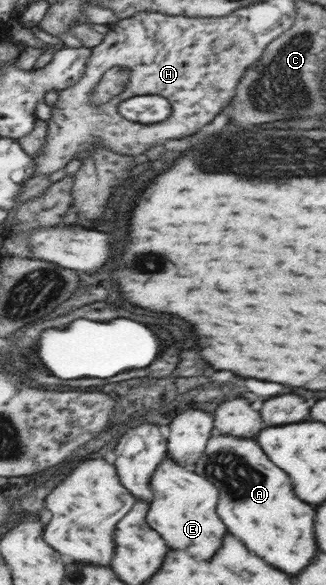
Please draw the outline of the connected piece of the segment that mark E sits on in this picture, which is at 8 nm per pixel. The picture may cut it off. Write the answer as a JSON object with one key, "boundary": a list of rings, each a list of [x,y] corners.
{"boundary":[[[172,458],[166,462],[166,466],[162,466],[162,474],[158,474],[158,482],[154,482],[154,486],[158,486],[158,502],[152,500],[149,504],[150,526],[154,526],[154,530],[162,530],[162,538],[166,538],[174,550],[186,550],[188,554],[194,554],[194,558],[210,560],[226,536],[226,526],[216,514],[216,486],[206,478],[186,470]]]}

